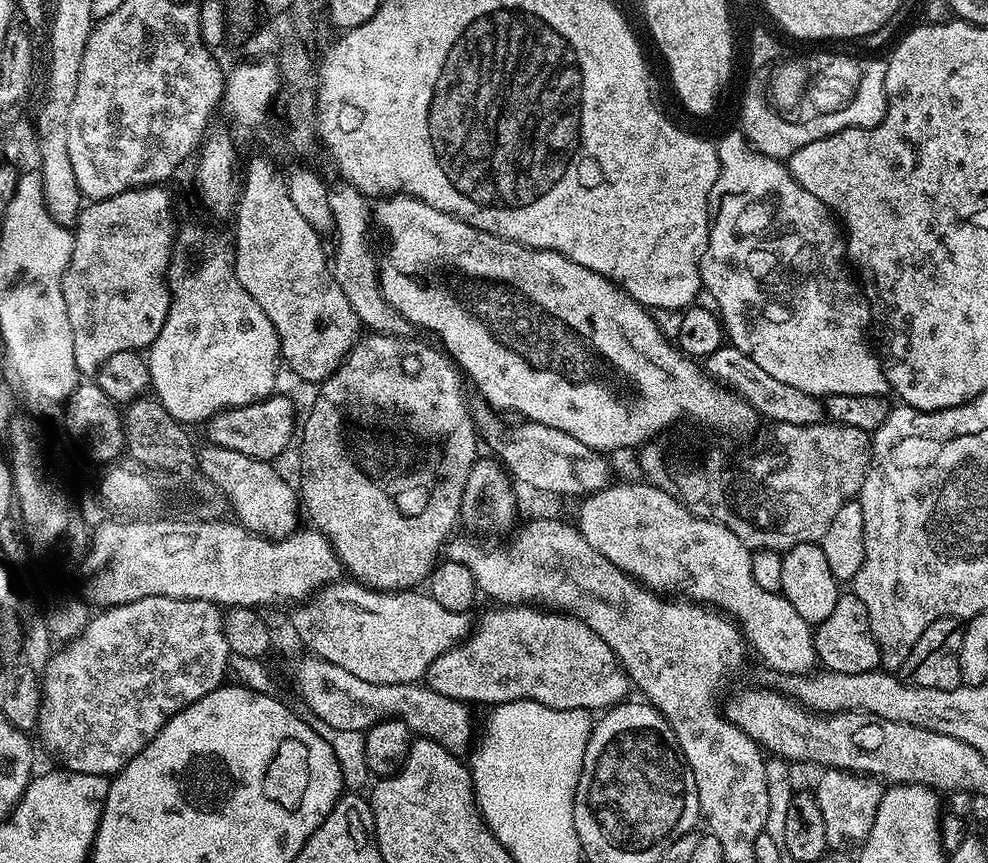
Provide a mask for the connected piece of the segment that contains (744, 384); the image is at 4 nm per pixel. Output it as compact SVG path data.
M721 346L715 354L707 357L706 372L713 380L723 387L741 396L747 404L754 409L757 417L774 420L779 424L793 424L794 426L810 426L821 423L826 413L821 397L811 396L794 386L786 386L786 382L778 382L771 374L766 374L758 362L754 362L742 350L731 346Z

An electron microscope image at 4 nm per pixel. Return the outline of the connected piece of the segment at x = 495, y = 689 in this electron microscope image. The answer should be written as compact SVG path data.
M509 604L492 606L481 620L475 621L467 640L451 648L446 654L434 658L426 670L423 683L432 692L446 698L476 704L509 704L515 700L533 700L542 706L558 710L583 708L607 710L627 701L630 681L628 673L620 667L620 661L610 650L610 646L586 622L567 612L545 610L540 606Z

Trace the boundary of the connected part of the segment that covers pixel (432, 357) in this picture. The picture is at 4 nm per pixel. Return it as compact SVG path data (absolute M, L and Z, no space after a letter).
M364 334L359 337L356 341L356 345L352 347L351 351L348 352L347 358L342 361L338 366L336 373L333 376L329 376L327 380L323 381L319 385L320 393L316 396L316 401L312 404L312 409L308 412L308 417L303 417L302 420L302 432L304 428L304 437L300 440L300 484L298 483L298 492L302 497L302 508L312 519L311 527L315 531L321 532L327 540L332 543L332 548L336 551L336 556L340 560L341 565L346 569L353 581L357 584L362 584L366 588L371 588L377 592L406 592L409 590L416 590L421 587L427 581L428 577L432 575L432 569L436 567L438 563L438 557L442 552L442 545L453 535L454 529L452 527L456 524L456 515L459 514L460 508L464 504L464 487L466 486L466 478L470 474L473 464L478 459L478 453L476 453L476 440L478 442L478 431L476 421L473 413L469 410L468 404L464 401L464 388L460 385L462 381L461 373L458 371L457 365L453 363L451 359L447 360L442 353L436 348L431 348L428 344L423 344L420 340L403 340L403 335L377 335L377 334Z

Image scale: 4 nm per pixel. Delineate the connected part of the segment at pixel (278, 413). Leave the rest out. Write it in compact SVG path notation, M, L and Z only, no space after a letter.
M273 394L267 398L261 399L254 404L246 404L242 408L225 408L223 412L217 412L211 420L207 421L209 441L212 444L222 446L226 450L234 450L238 454L246 454L255 460L275 461L275 456L280 456L288 448L288 443L292 440L292 431L297 431L298 416L292 409L292 404L284 396Z

